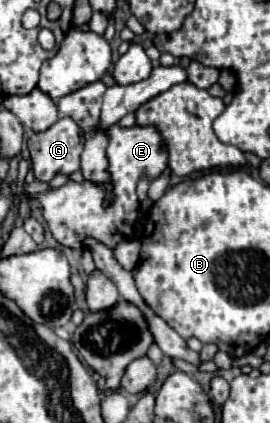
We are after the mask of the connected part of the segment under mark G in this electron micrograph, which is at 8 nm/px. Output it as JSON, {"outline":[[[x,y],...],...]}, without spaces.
{"outline":[[[61,118],[49,130],[31,134],[27,148],[35,178],[41,182],[51,182],[51,178],[59,172],[71,174],[79,170],[83,134],[71,118]]]}

